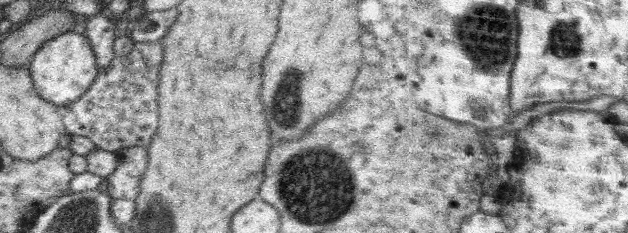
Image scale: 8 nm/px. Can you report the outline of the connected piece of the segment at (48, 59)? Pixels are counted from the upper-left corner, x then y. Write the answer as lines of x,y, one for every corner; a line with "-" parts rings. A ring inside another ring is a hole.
70,29
49,40
32,57
33,61
28,66
29,74
33,79
34,89
43,100
55,106
65,106
80,98
92,85
99,67
88,38
84,34

